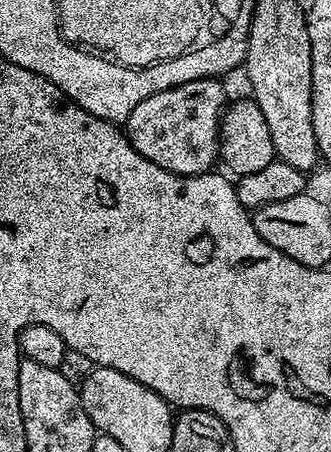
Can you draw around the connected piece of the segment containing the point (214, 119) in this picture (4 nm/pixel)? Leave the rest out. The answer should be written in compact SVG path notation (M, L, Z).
M220 78L187 81L187 85L175 85L175 89L166 89L164 93L155 93L147 101L131 109L131 117L123 125L129 144L147 161L155 161L159 169L167 169L176 175L203 175L214 170L213 162L219 159L219 140L221 138L221 117L225 114L227 98L225 87Z

